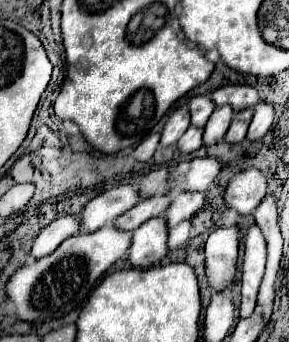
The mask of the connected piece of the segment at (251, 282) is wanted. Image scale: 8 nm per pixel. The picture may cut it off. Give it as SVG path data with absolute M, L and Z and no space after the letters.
M252 226L244 240L244 272L242 272L242 304L240 316L248 318L254 312L260 280L266 266L266 240L258 226Z

